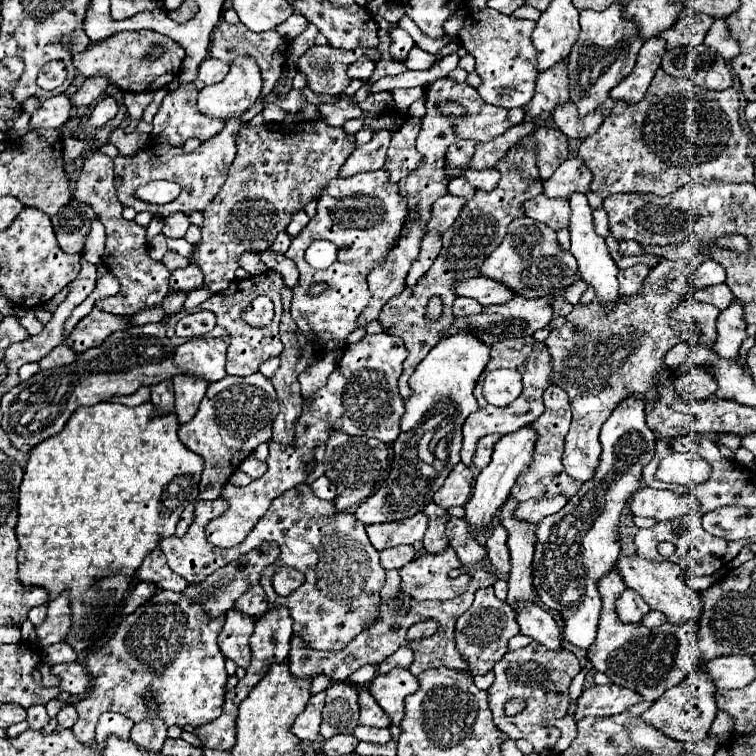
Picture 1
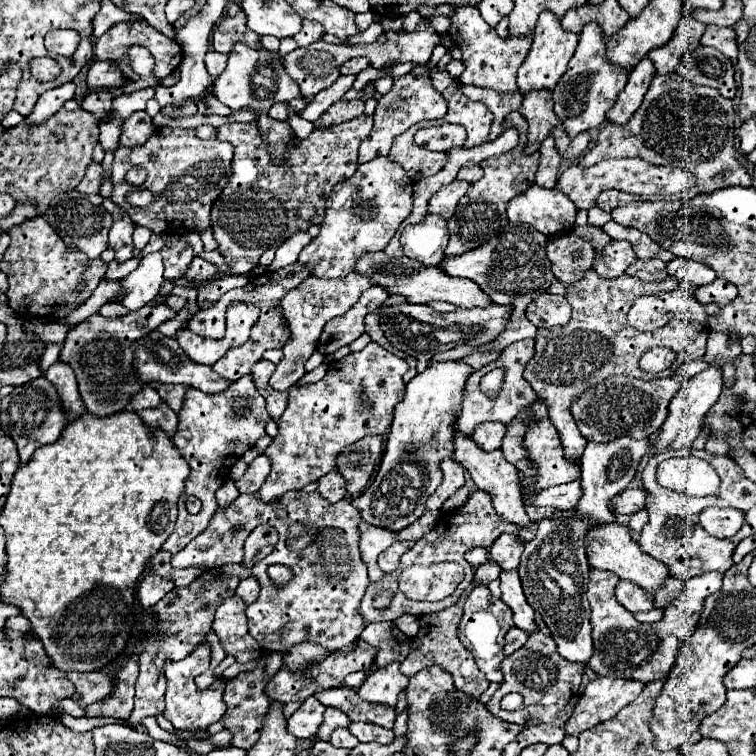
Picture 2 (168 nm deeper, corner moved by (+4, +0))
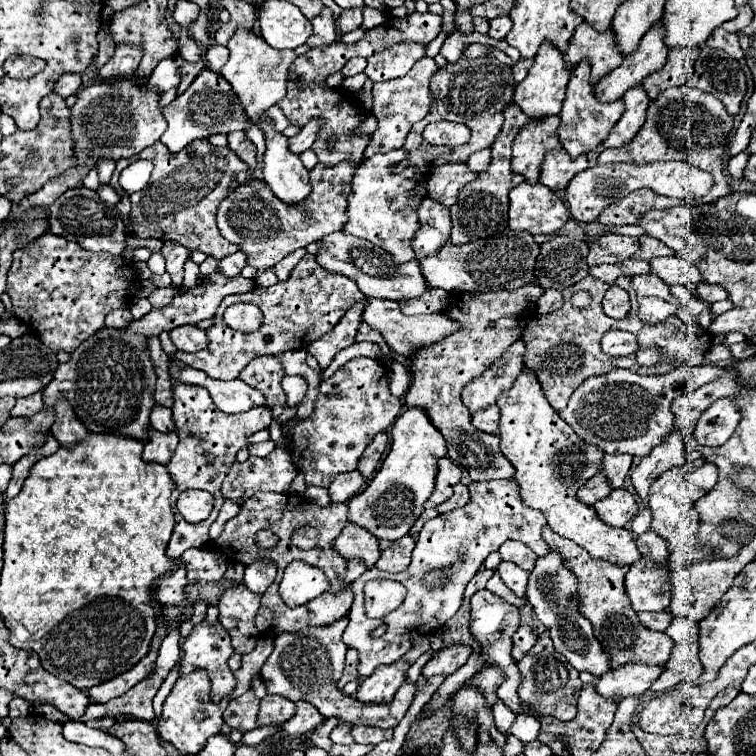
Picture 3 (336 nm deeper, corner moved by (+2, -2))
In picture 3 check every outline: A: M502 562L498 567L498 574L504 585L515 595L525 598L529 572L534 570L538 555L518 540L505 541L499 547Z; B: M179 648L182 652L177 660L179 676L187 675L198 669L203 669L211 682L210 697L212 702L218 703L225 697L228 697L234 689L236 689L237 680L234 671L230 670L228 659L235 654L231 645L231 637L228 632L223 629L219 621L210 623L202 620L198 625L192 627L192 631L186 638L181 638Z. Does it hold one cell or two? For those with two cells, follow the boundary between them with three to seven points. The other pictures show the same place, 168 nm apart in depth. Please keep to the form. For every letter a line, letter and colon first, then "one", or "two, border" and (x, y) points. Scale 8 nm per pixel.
A: two, border (502, 560), (509, 560), (528, 572)
B: one

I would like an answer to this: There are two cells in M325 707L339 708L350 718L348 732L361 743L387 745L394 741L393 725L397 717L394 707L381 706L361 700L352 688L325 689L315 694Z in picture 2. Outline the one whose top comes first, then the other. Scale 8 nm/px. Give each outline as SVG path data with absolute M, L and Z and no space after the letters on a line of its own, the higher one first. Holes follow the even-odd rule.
M352 688L325 689L315 694L325 707L339 708L348 715L351 722L379 725L384 729L393 729L397 711L394 707L381 706L361 700L357 690Z
M350 722L350 726L347 728L348 732L357 737L361 743L376 742L381 745L387 745L392 743L395 738L394 731L384 729L384 727L379 727L379 725Z

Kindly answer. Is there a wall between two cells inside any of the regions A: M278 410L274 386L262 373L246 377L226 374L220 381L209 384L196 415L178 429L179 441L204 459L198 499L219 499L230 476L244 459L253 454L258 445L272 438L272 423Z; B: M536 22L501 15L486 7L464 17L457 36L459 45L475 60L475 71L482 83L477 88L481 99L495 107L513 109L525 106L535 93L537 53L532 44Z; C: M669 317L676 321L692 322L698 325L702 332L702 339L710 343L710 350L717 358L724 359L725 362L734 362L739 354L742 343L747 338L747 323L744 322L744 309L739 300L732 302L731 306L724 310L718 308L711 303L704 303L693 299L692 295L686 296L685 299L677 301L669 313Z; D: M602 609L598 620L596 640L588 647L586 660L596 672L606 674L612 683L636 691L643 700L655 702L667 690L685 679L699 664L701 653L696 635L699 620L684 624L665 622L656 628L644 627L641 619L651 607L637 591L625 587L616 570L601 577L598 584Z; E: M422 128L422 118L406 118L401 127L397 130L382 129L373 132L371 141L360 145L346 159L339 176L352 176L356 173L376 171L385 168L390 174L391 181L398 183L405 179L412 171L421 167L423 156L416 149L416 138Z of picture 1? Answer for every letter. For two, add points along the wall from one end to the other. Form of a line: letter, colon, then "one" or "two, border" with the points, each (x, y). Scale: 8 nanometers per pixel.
A: one
B: one
C: two, border (720, 310), (715, 321), (716, 338), (710, 343)
D: two, border (627, 588), (614, 601), (615, 612), (624, 622), (640, 622)
E: two, border (395, 130), (387, 147), (384, 161), (385, 167)

